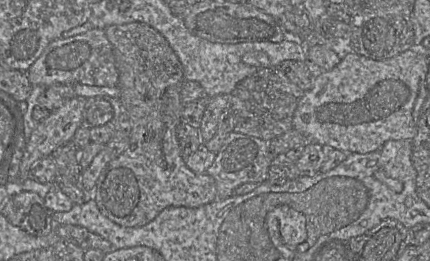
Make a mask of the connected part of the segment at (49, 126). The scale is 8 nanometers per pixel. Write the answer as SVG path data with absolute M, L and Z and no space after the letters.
M76 95L37 123L26 144L19 180L30 177L30 171L36 162L72 140L81 126L86 100L87 98Z

